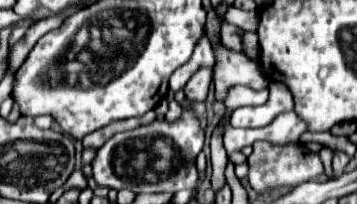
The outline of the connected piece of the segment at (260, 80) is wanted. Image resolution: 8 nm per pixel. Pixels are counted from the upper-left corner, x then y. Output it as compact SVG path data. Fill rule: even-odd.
M219 47L215 55L217 63L213 69L213 81L217 101L225 101L229 89L235 85L247 85L251 89L267 89L269 79L265 77L257 61L247 59L243 53L227 51L225 47Z

